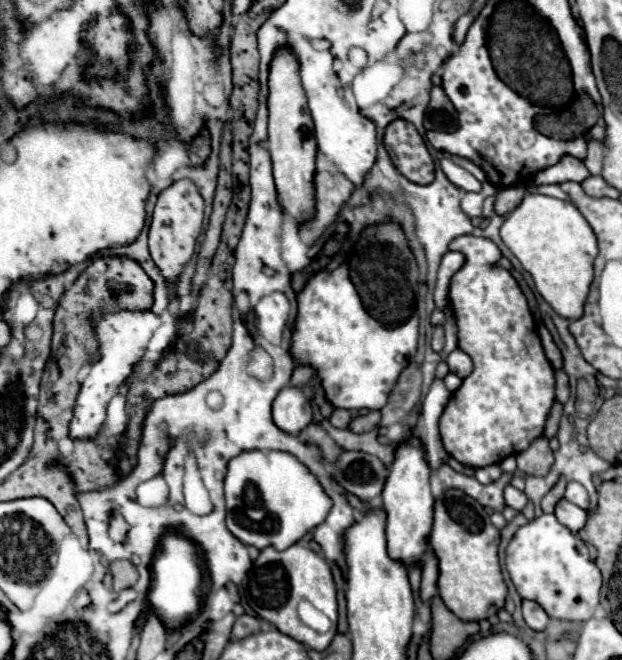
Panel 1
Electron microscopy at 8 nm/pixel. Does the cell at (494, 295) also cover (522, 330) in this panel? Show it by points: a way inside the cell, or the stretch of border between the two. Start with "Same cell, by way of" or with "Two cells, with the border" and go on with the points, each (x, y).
Same cell, by way of (512, 307)

